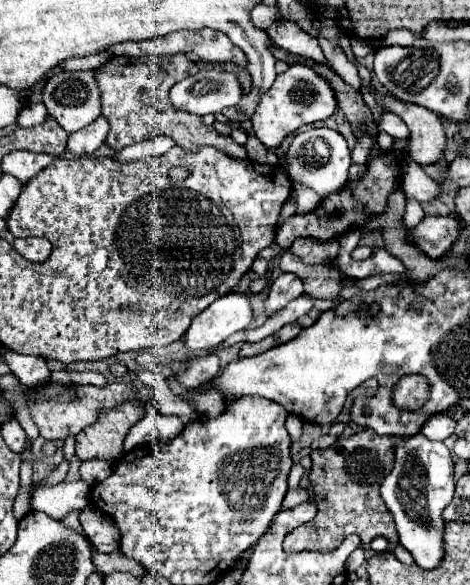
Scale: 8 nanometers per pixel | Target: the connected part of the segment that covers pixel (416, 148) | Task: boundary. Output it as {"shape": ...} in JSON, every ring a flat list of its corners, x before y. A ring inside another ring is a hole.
{"shape":[[370,87,374,99,390,113,396,113,410,127,410,159,420,165,434,165,446,151,446,133,438,115,426,107,398,101,384,91]]}

